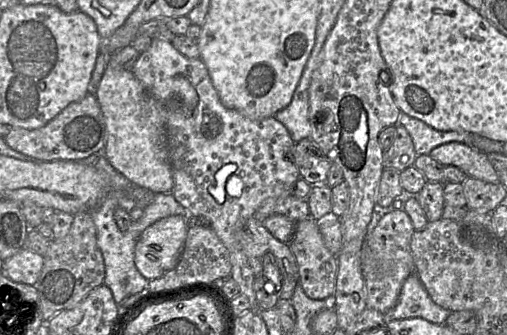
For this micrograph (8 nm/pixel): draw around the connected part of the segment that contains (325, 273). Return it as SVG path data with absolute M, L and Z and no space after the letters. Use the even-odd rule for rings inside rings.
M312 217L297 222L293 239L289 245L298 265L299 283L305 294L313 300L324 300L331 297L335 292L337 260L336 256L326 247L317 222Z

